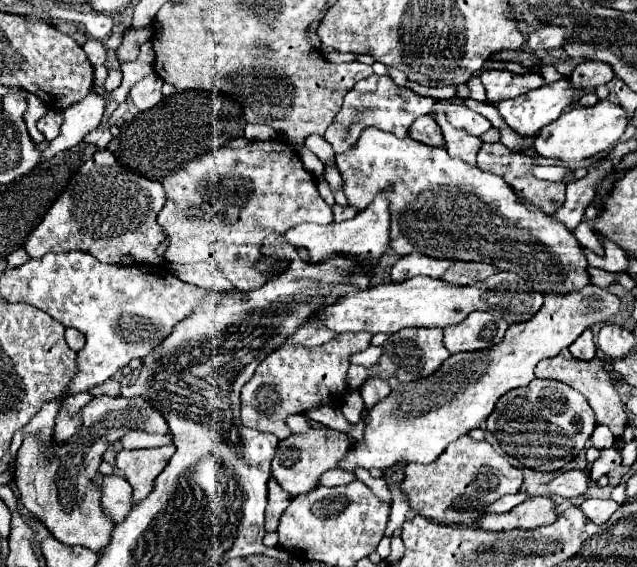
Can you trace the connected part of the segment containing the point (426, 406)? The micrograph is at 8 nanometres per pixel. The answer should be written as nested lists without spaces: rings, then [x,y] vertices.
[[[593,283],[583,287],[583,291],[545,295],[545,303],[533,319],[509,325],[505,337],[495,347],[451,355],[429,377],[399,383],[387,399],[369,411],[363,441],[357,441],[355,447],[349,449],[339,467],[355,471],[357,467],[387,469],[399,459],[407,463],[435,461],[459,435],[481,427],[501,395],[515,387],[529,385],[535,379],[533,369],[541,359],[555,357],[561,349],[569,347],[579,333],[593,323],[607,323],[619,311],[621,299]]]

